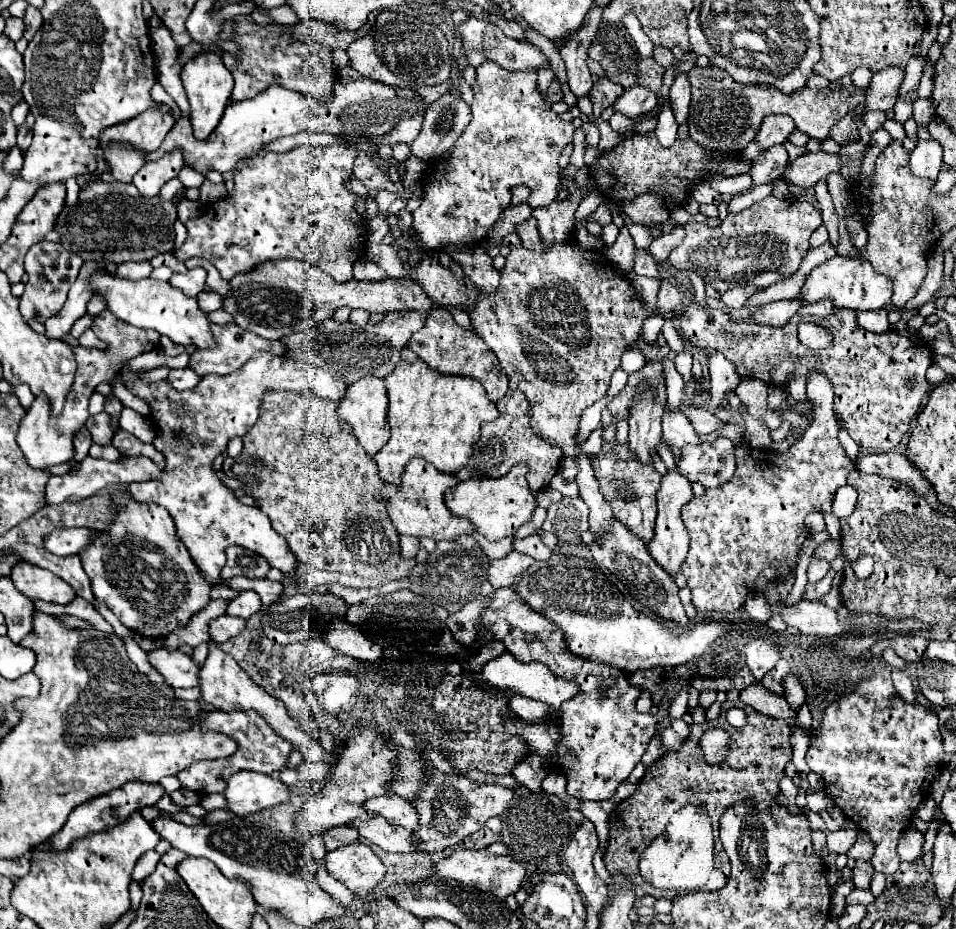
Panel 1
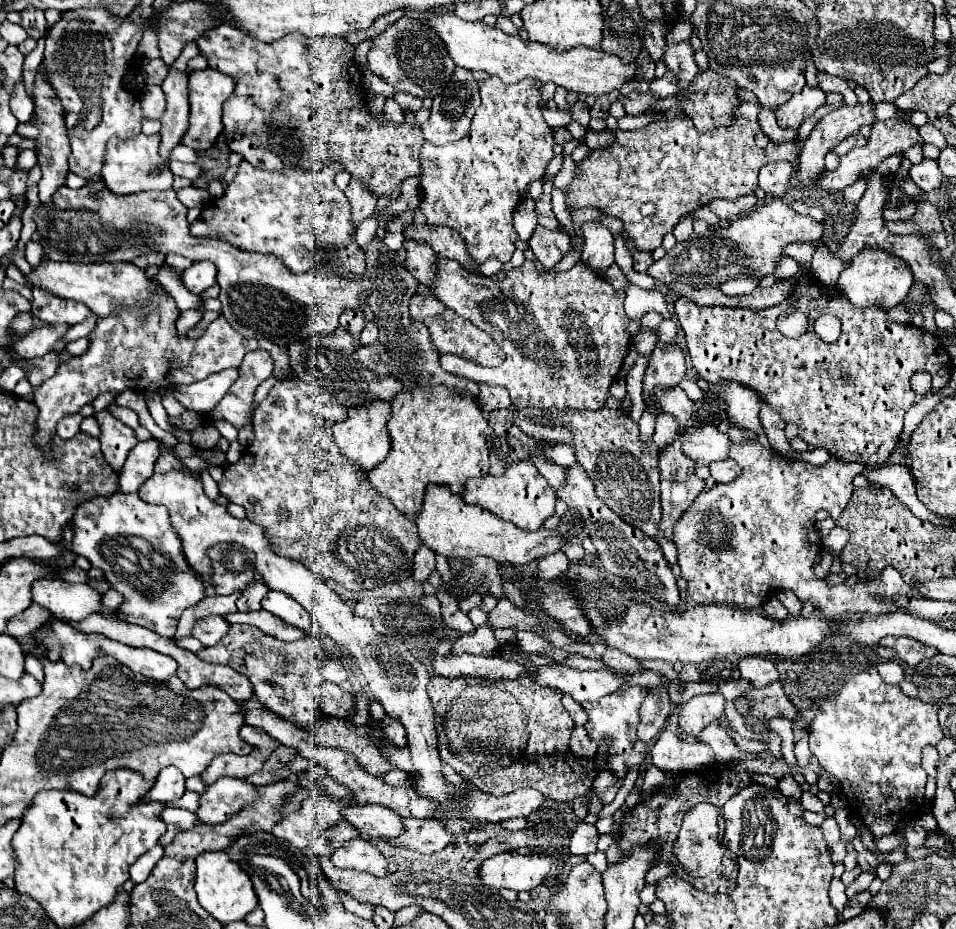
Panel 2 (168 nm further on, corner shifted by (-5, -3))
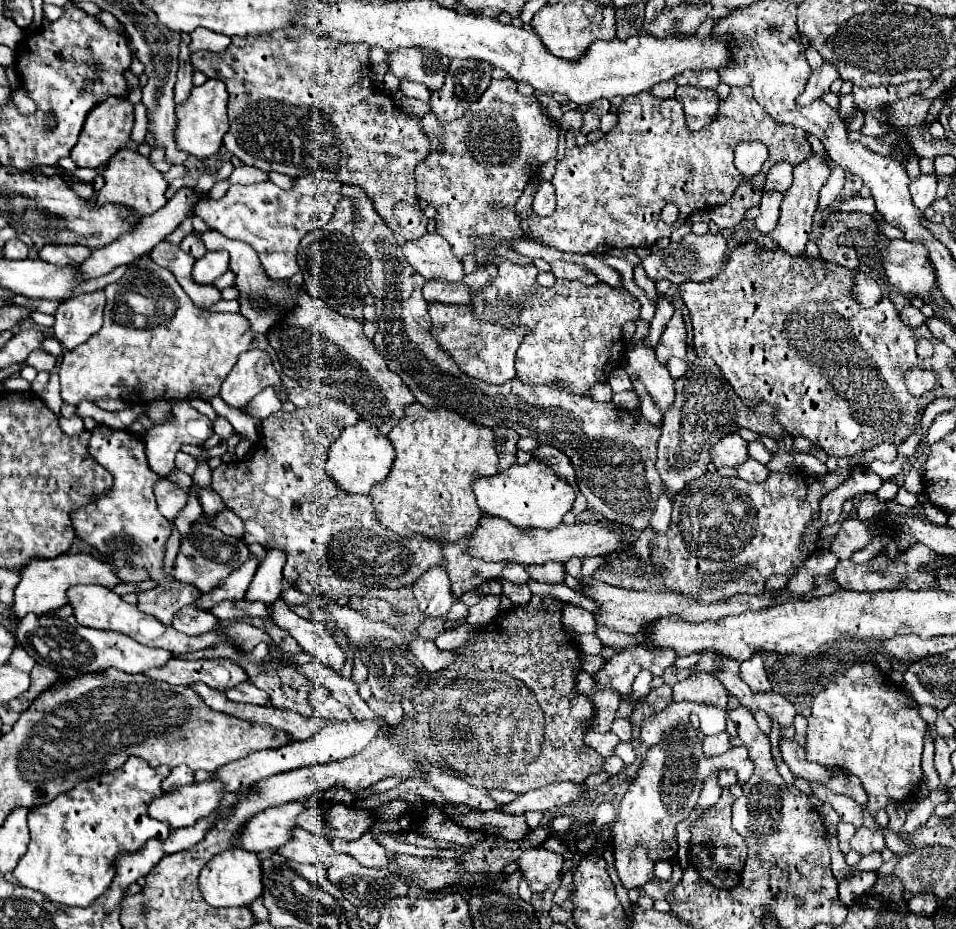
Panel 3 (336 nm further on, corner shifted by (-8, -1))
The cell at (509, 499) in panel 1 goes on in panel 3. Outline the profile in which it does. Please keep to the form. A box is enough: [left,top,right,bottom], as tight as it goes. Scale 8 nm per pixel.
[472,459,576,529]

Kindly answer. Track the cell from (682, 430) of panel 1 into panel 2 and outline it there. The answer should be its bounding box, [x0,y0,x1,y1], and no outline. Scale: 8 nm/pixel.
[681,425,729,465]

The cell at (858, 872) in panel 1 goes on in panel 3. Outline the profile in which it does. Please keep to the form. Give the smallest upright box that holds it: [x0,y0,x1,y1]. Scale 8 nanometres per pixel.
[850,827,886,855]

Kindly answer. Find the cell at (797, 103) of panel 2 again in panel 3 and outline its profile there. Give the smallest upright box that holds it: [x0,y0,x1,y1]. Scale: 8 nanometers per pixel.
[798,61,840,105]

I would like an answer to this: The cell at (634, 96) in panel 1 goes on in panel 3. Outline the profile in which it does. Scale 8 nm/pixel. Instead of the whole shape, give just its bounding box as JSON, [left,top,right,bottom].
[678,71,720,89]

